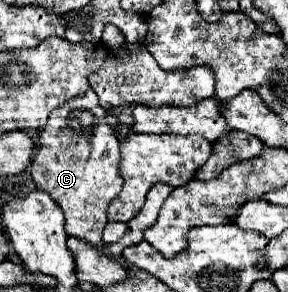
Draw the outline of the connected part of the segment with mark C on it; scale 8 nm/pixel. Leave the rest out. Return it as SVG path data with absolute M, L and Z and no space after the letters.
M88 90L82 96L72 98L60 108L56 108L48 118L48 124L40 130L34 144L36 154L30 170L32 180L38 190L48 192L52 200L62 208L66 216L66 234L80 238L88 244L100 244L102 230L108 224L108 204L120 194L124 180L120 176L120 142L114 134L114 128L106 122L106 112L104 108L100 108L96 92Z

